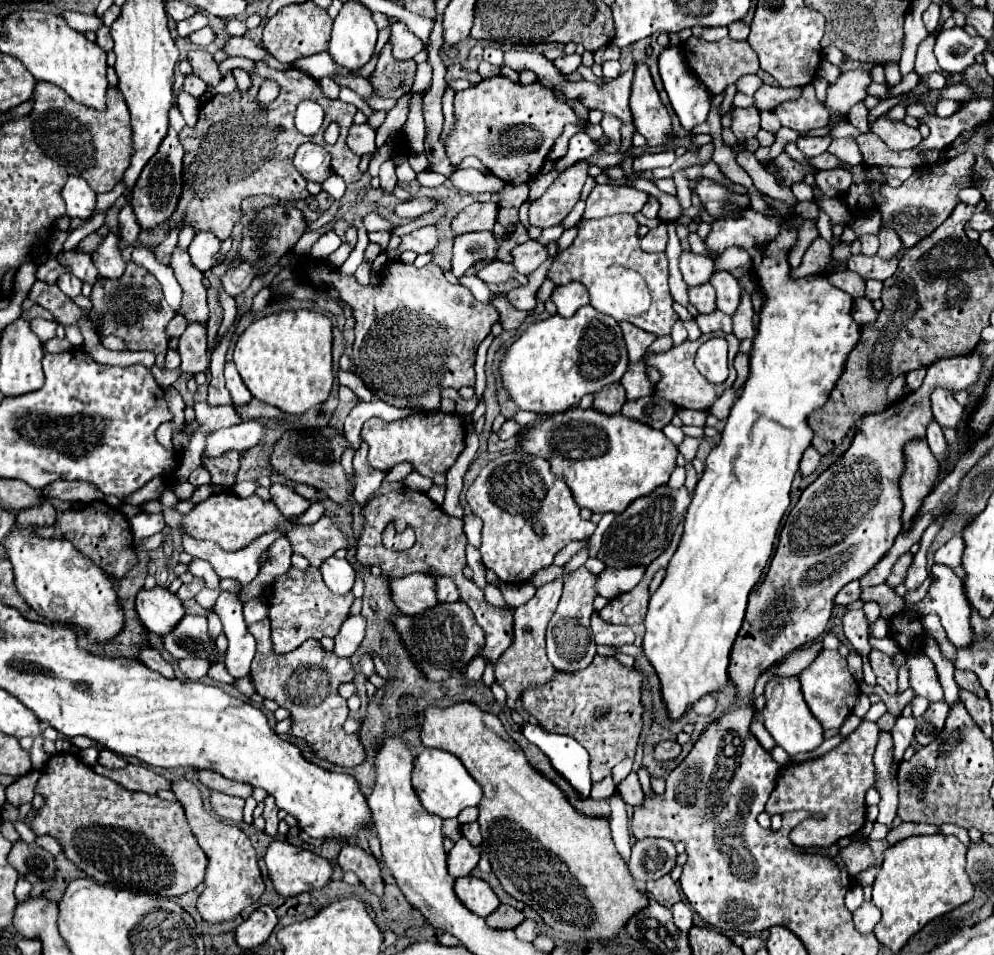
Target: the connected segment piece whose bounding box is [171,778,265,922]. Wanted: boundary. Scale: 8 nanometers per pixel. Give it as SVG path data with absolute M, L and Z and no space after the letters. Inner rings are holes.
M185 778L175 780L175 782L171 782L171 790L173 790L175 798L183 804L187 822L209 860L207 874L205 874L205 890L197 902L197 910L201 912L203 920L207 920L207 922L233 920L243 908L255 904L265 890L265 884L263 884L263 878L261 878L261 872L257 866L257 858L255 858L255 848L249 846L251 840L247 838L247 834L243 830L221 822L219 818L215 818L213 814L209 814L203 808L201 792L193 782L189 782Z

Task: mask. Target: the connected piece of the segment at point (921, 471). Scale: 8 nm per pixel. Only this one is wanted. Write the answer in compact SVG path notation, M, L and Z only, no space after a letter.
M911 440L905 448L905 468L901 480L901 500L903 500L903 526L909 528L917 510L921 508L925 496L931 492L937 478L937 460L925 440Z

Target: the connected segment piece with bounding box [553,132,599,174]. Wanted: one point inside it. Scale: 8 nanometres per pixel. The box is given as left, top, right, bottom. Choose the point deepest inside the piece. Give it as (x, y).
(581, 146)

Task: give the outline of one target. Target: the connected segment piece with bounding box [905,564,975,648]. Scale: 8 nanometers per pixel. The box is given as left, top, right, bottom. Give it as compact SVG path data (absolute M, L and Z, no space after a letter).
M935 564L931 568L932 583L927 596L923 602L919 604L913 604L913 606L905 606L909 612L915 612L919 616L923 614L929 614L929 612L937 612L939 618L941 618L941 624L947 632L947 638L955 644L955 648L969 648L975 634L973 634L973 628L971 628L971 608L967 604L967 598L965 598L965 592L963 592L963 584L961 580L953 574L953 568L949 566L943 566L943 564Z

